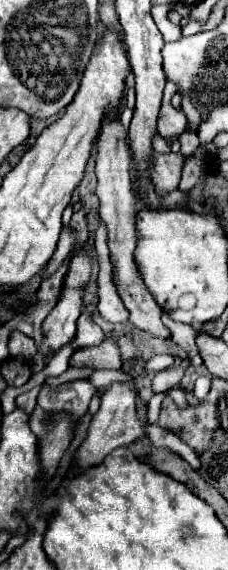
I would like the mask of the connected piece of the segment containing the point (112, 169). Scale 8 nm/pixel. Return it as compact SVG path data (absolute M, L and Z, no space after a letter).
M105 113L105 123L101 123L101 133L95 143L97 151L97 161L95 161L95 171L97 171L97 197L99 197L99 215L107 227L107 245L109 245L109 255L111 255L111 265L115 273L115 287L125 303L127 311L131 313L129 321L139 327L141 331L155 335L155 337L169 337L169 329L161 323L161 307L157 307L153 295L145 291L145 283L141 283L141 275L137 271L137 263L133 257L133 251L137 247L137 233L135 233L135 215L137 215L137 199L133 193L133 183L131 183L131 151L127 145L127 129L123 127L121 119L117 113Z

